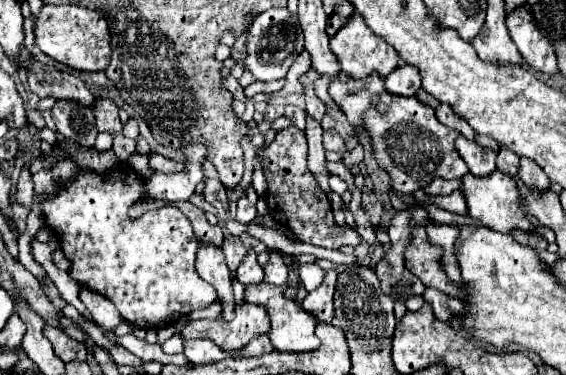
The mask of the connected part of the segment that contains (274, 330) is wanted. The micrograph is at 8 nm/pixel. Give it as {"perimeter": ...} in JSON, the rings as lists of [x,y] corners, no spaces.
{"perimeter":[[[259,283],[259,285],[251,285],[245,289],[245,297],[243,303],[251,303],[251,305],[263,305],[269,313],[271,319],[271,331],[269,331],[269,339],[273,343],[275,351],[287,351],[287,353],[305,353],[305,351],[313,351],[317,349],[319,341],[315,337],[315,317],[311,313],[307,313],[303,307],[299,307],[295,301],[285,297],[285,285],[277,287],[277,285],[269,285],[269,283]]]}

